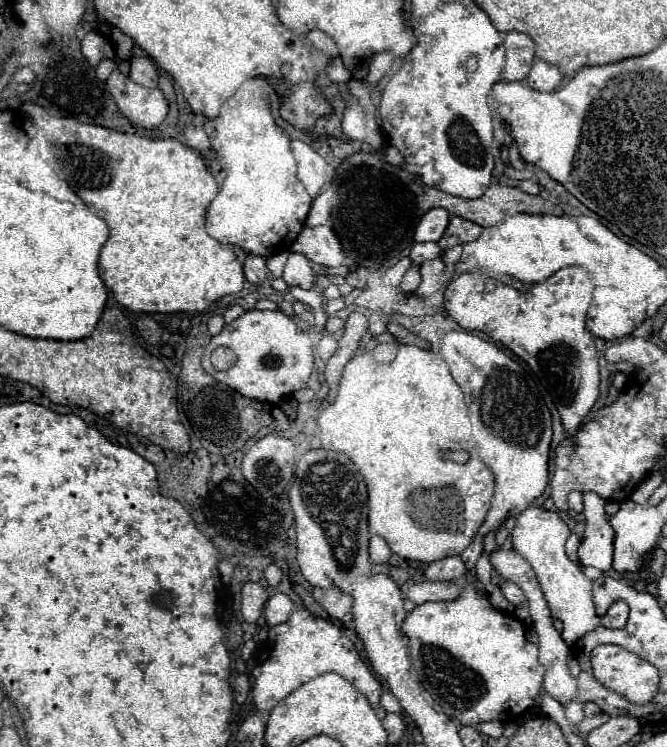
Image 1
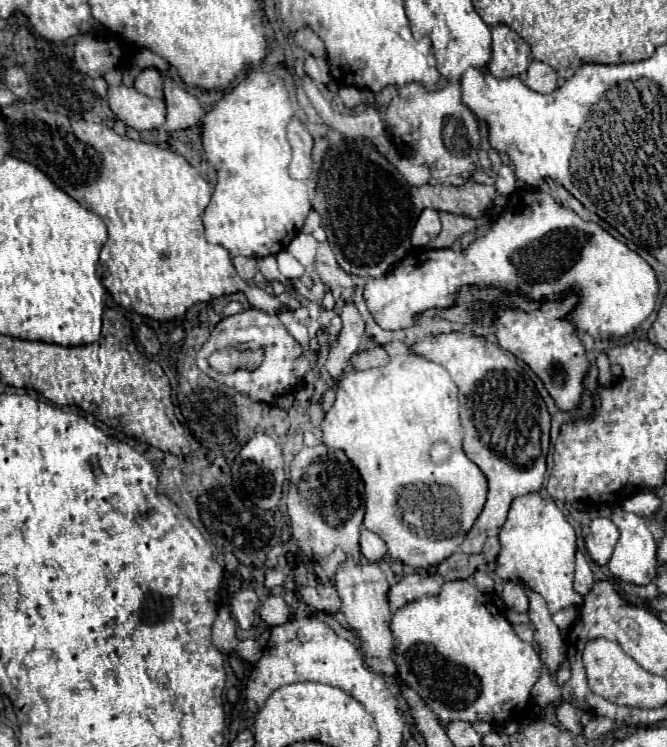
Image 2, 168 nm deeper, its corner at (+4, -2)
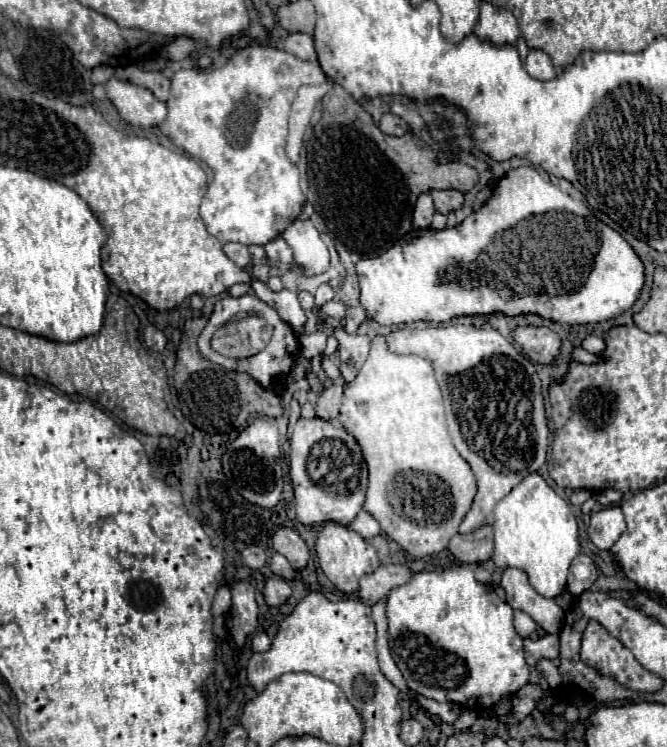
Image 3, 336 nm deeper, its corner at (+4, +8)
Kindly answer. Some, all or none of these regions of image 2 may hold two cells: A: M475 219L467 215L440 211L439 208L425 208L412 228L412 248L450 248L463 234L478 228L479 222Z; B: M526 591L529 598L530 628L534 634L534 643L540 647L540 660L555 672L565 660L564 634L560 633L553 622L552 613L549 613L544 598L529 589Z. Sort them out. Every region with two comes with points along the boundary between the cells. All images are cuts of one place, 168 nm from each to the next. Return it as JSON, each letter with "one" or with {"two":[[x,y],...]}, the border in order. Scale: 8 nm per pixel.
{"A":{"two":[[439,210],[437,215],[440,229],[428,242],[428,246]]},"B":"one"}

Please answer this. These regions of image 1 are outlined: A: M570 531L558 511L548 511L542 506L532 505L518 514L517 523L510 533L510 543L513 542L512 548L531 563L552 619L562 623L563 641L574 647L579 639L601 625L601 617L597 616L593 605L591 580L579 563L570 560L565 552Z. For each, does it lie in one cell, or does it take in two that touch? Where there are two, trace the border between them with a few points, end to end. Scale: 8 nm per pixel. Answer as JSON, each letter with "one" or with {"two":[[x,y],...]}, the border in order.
{"A":"one"}

